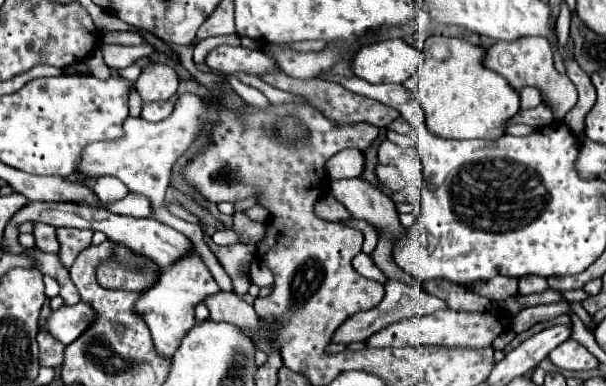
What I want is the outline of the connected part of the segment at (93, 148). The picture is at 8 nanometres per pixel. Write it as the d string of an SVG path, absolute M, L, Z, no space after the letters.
M181 94L175 100L173 112L169 118L165 118L163 122L147 122L143 118L133 118L129 116L123 124L125 134L117 140L111 142L95 142L91 146L85 148L83 152L83 160L79 166L79 172L83 172L87 178L99 178L99 176L115 176L119 178L131 192L143 194L147 196L147 200L153 206L153 218L157 218L159 222L183 232L187 238L193 238L193 242L197 244L197 248L203 254L205 265L213 274L215 280L220 286L221 291L233 292L231 278L219 264L215 254L209 250L207 242L203 240L203 232L201 228L195 224L189 224L181 218L171 216L163 202L165 202L165 190L169 186L171 180L171 166L175 164L175 160L187 152L187 148L199 138L205 122L207 122L207 110L211 106L209 98L201 98L197 94Z

